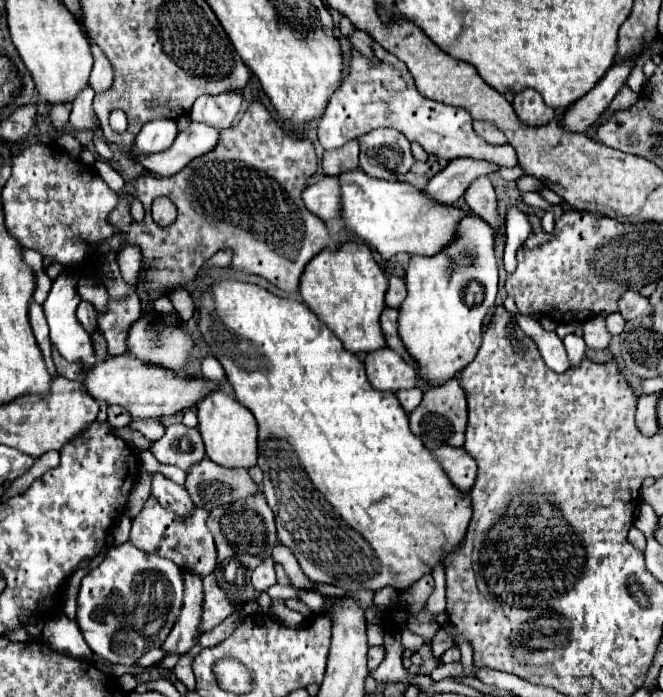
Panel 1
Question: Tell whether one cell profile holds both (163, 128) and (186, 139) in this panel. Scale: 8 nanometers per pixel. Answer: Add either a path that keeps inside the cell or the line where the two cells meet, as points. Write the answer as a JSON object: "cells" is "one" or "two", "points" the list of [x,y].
{"cells":"two","points":[[133,144],[136,146],[138,153],[141,154],[162,152],[163,150],[168,150],[173,145],[178,132]]}

